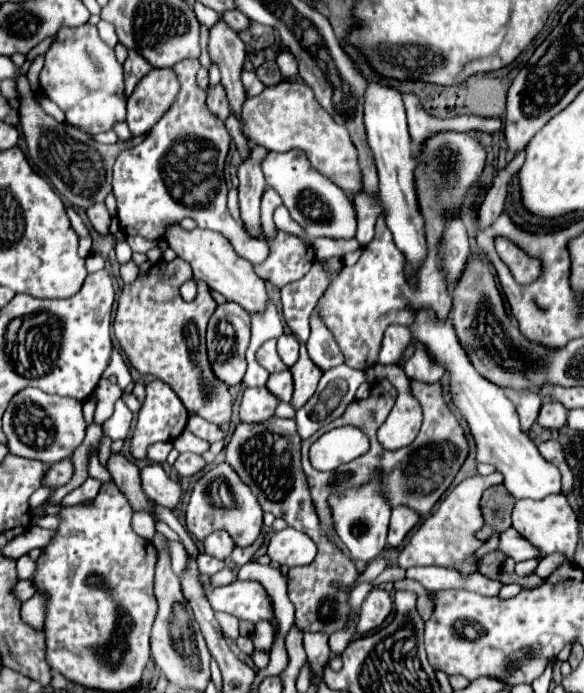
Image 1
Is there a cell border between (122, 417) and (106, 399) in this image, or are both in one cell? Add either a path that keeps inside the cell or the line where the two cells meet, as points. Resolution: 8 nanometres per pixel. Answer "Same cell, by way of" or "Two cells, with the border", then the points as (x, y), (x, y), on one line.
Two cells, with the border (102, 426), (102, 423), (104, 423), (106, 419), (109, 419), (112, 416), (112, 413), (115, 409), (116, 401), (119, 401), (121, 399)

